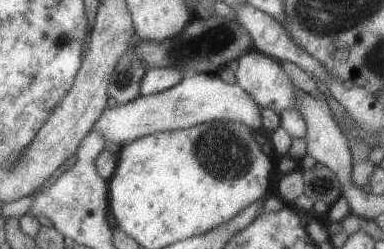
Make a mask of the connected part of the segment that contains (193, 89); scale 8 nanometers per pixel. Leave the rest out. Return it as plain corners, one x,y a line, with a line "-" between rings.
196,74
183,77
176,85
146,96
138,96
134,101
105,108
100,119
93,125
94,131
122,147
131,141
151,133
169,132
200,125
208,121
236,121
246,125
253,133
262,125
260,107
238,84
230,85
220,79
218,74

